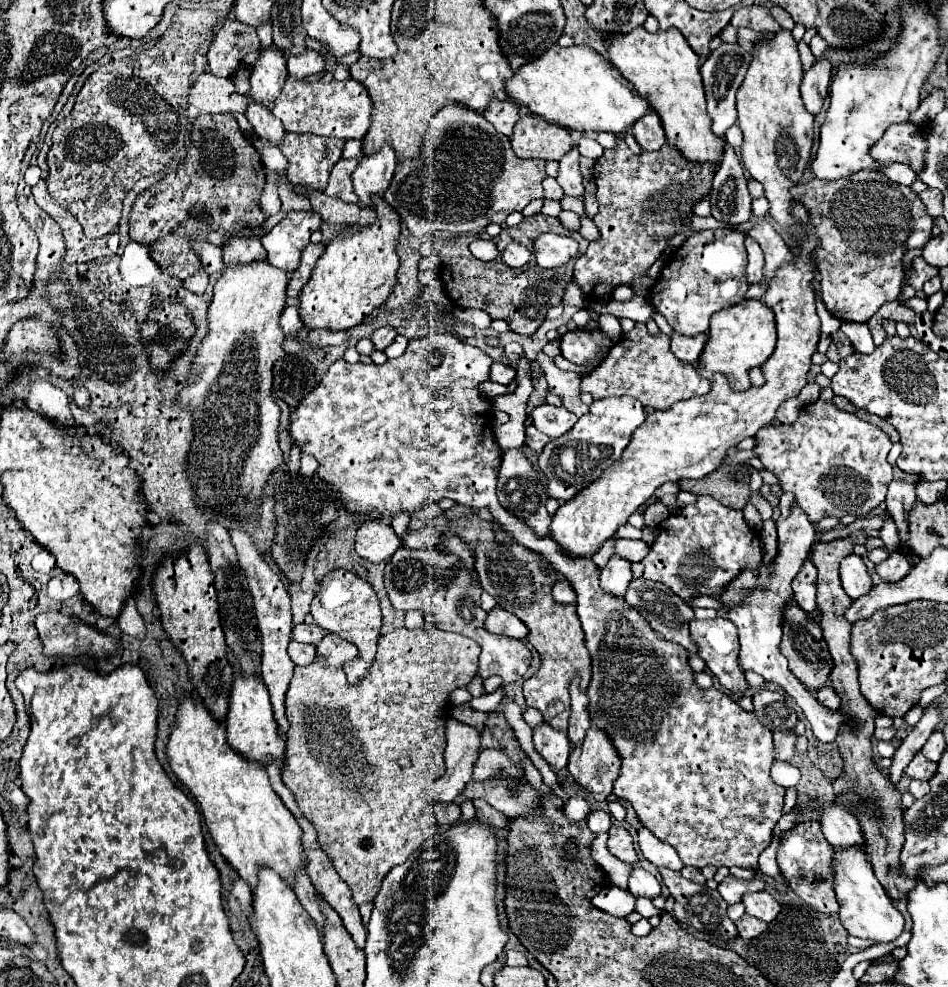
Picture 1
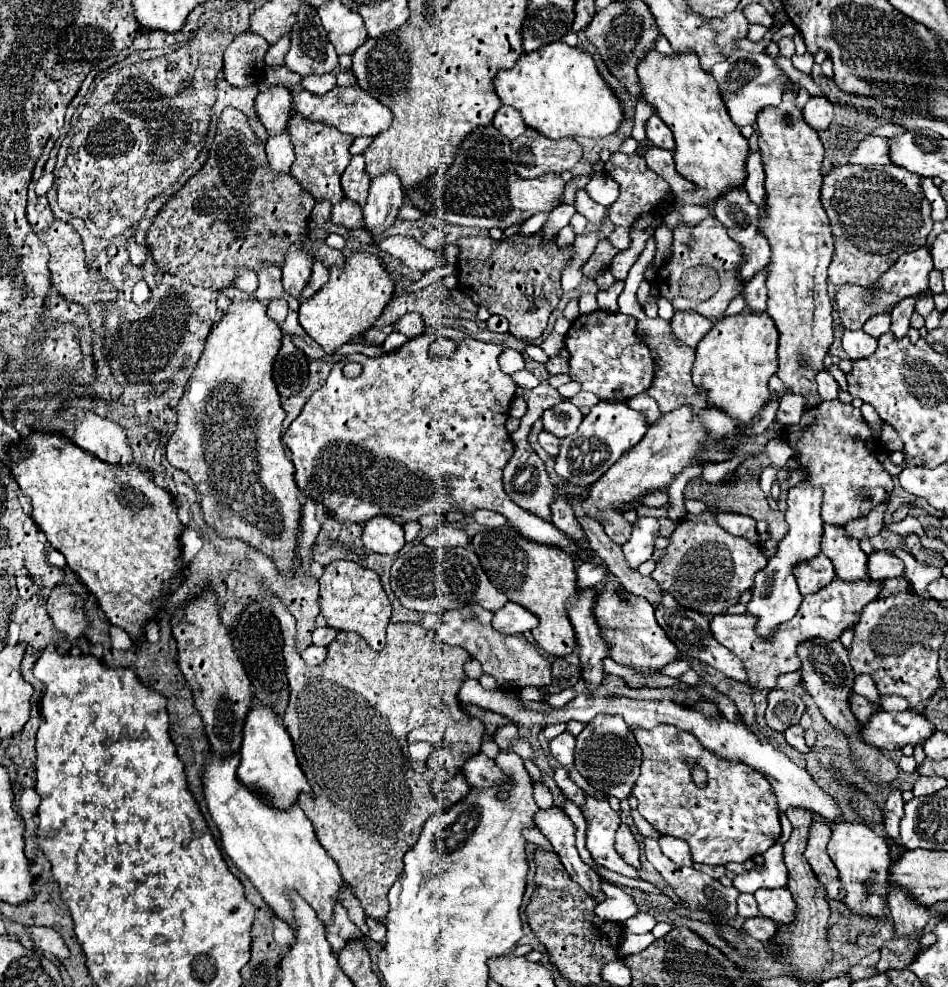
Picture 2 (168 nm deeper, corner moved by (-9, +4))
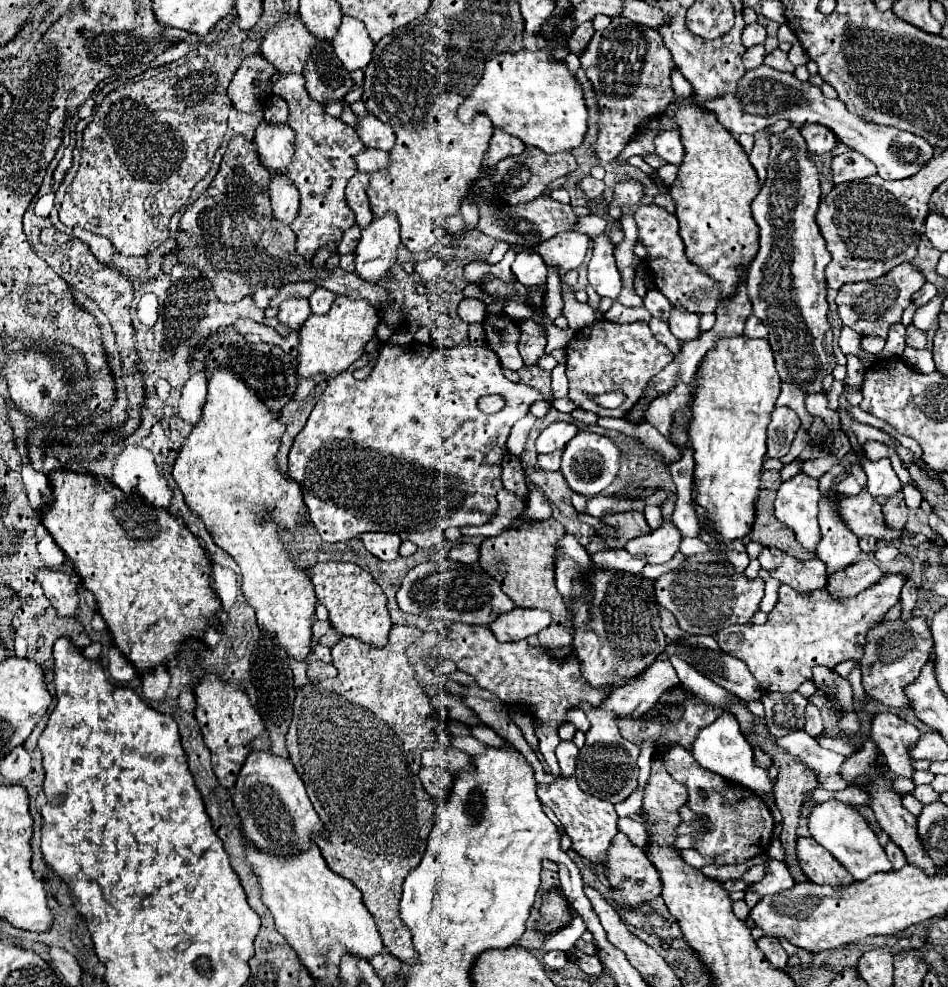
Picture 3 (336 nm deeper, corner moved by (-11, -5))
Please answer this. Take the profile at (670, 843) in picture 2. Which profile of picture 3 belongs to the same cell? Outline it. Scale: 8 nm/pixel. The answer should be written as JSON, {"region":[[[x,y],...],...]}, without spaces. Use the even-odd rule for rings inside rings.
{"region":[[[682,849],[680,855],[682,855],[682,859],[684,859],[690,867],[694,867],[694,869],[700,869],[700,867],[704,867],[704,865],[710,865],[710,861],[708,861],[706,857],[702,857],[702,855],[700,855],[698,851],[694,851],[694,849]]]}

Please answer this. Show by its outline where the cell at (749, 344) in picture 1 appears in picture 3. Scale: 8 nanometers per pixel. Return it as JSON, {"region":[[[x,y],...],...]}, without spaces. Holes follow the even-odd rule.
{"region":[[[740,335],[718,341],[718,345],[704,355],[694,375],[692,387],[694,401],[688,433],[696,461],[694,479],[698,495],[694,501],[708,511],[708,519],[716,525],[716,531],[720,535],[726,539],[742,539],[750,533],[750,527],[754,523],[754,503],[758,499],[760,471],[766,455],[766,427],[780,393],[780,377],[774,369],[774,355],[768,339],[748,339]]]}

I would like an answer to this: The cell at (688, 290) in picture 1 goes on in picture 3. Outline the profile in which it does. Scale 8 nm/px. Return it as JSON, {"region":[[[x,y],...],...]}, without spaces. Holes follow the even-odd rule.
{"region":[[[640,205],[638,211],[634,213],[634,219],[638,223],[638,239],[648,249],[646,265],[654,273],[654,283],[666,295],[666,299],[674,307],[682,307],[696,315],[714,313],[714,309],[720,301],[720,285],[718,285],[718,281],[710,279],[710,275],[702,273],[686,257],[686,249],[684,249],[682,237],[678,233],[678,219],[674,215],[668,215],[658,205]]]}

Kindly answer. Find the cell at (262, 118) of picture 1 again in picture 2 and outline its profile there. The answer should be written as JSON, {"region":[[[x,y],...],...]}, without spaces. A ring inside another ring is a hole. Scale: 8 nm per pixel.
{"region":[[[288,130],[276,138],[266,140],[266,156],[268,156],[268,164],[274,174],[290,172],[290,166],[294,162],[294,152],[288,140]]]}

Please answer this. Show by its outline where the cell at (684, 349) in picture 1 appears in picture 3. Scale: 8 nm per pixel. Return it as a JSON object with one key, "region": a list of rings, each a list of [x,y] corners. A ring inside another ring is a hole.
{"region":[[[672,309],[672,315],[670,315],[670,331],[676,339],[688,343],[688,341],[694,341],[702,335],[700,331],[700,317],[694,315],[694,313],[688,313],[686,309]]]}

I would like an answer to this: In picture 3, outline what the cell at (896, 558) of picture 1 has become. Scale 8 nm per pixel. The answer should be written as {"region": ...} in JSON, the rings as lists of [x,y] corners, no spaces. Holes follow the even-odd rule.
{"region":[[[858,559],[854,565],[844,569],[842,573],[834,573],[828,577],[826,589],[834,597],[852,597],[860,591],[876,585],[878,579],[884,577],[884,571],[870,559]]]}

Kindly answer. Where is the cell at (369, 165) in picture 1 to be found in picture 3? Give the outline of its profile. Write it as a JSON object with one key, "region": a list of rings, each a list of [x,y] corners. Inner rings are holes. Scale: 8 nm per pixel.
{"region":[[[386,213],[378,219],[372,219],[372,223],[366,229],[362,229],[362,239],[356,247],[356,273],[370,283],[388,275],[390,267],[396,263],[398,245],[400,245],[400,225],[394,213]]]}

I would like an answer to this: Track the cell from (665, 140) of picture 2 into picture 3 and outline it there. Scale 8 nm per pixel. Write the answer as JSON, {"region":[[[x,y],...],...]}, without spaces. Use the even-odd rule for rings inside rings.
{"region":[[[662,131],[654,137],[654,143],[656,143],[656,153],[668,161],[668,163],[676,163],[680,165],[682,163],[682,157],[684,157],[684,147],[682,147],[682,141],[680,141],[680,133],[678,131]]]}

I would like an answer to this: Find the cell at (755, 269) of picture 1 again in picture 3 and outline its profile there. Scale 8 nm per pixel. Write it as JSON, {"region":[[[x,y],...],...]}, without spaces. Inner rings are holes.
{"region":[[[752,313],[746,321],[746,329],[744,329],[744,335],[746,337],[766,337],[768,331],[766,331],[766,325]]]}

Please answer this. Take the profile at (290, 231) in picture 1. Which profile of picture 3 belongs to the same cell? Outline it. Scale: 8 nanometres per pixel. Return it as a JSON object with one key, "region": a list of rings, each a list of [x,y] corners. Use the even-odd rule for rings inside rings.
{"region":[[[290,297],[290,299],[286,299],[286,301],[280,303],[278,319],[292,331],[292,329],[300,329],[300,325],[308,319],[310,313],[312,313],[312,311],[310,311],[308,299]]]}

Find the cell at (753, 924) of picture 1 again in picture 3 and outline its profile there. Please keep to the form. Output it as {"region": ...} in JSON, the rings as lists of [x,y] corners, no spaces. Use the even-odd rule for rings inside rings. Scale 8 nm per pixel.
{"region":[[[760,937],[758,941],[758,947],[760,947],[760,951],[766,955],[766,959],[776,967],[776,969],[784,969],[786,967],[786,961],[788,961],[788,955],[786,955],[786,951],[782,949],[782,945],[778,943],[778,939],[776,937]]]}

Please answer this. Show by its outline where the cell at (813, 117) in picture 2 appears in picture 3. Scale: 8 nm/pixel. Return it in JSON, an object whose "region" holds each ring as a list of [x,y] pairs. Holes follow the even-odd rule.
{"region":[[[802,125],[802,137],[806,139],[806,147],[810,153],[826,153],[836,147],[836,137],[824,125]]]}

